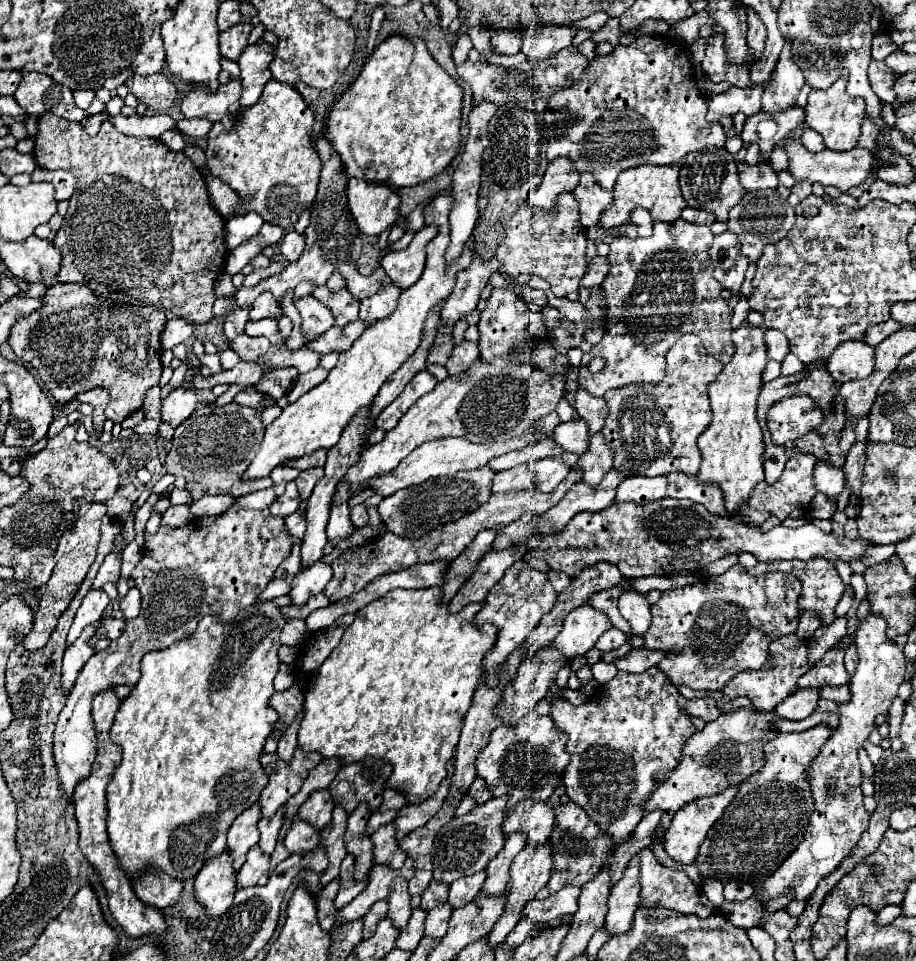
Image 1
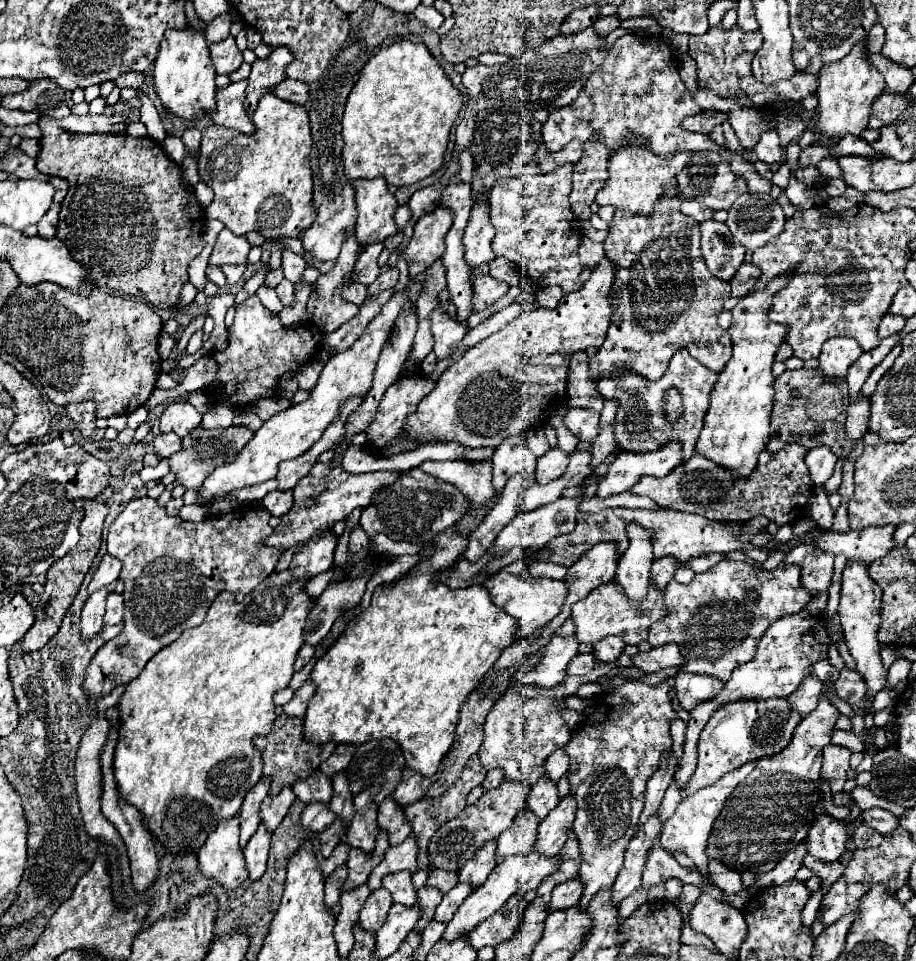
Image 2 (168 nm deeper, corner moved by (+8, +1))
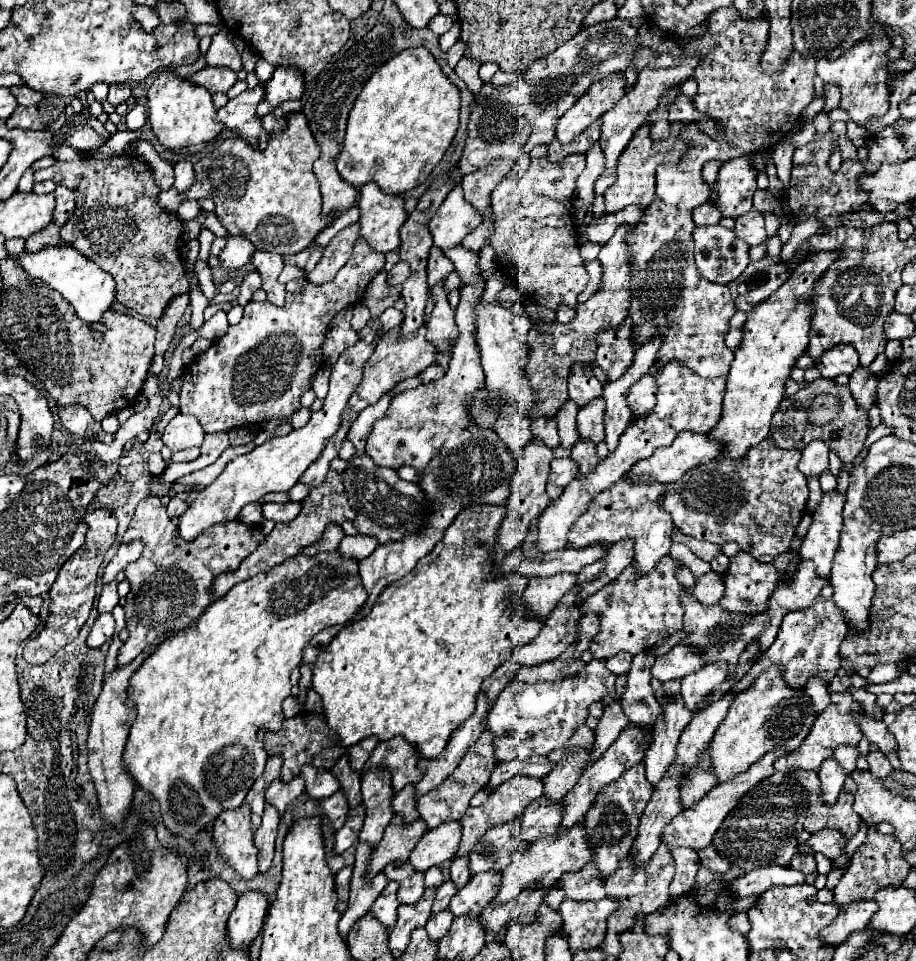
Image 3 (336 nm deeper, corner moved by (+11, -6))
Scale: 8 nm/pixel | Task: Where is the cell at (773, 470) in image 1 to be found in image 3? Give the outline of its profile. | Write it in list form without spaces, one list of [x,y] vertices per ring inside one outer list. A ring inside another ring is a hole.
[[[822,377],[812,383],[806,383],[794,397],[784,397],[778,413],[772,419],[772,429],[770,429],[770,437],[780,449],[792,449],[792,447],[804,449],[810,441],[820,439],[828,443],[832,451],[838,453],[844,465],[852,465],[852,461],[860,455],[868,433],[870,433],[868,413],[864,413],[858,407],[848,387]]]

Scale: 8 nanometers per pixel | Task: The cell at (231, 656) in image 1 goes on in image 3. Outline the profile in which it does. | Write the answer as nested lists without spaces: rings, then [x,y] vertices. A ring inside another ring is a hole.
[[[338,549],[336,551],[324,551],[318,553],[314,557],[306,557],[306,555],[296,555],[286,559],[284,563],[276,565],[272,571],[260,573],[236,587],[232,587],[232,591],[228,595],[224,595],[224,599],[214,601],[204,615],[200,615],[200,619],[196,619],[196,623],[192,623],[192,627],[178,631],[176,635],[168,637],[164,645],[158,645],[158,649],[140,665],[140,669],[132,675],[130,685],[128,685],[128,697],[136,703],[138,715],[136,721],[130,727],[130,739],[124,751],[124,763],[126,769],[130,773],[130,777],[134,779],[134,783],[138,787],[142,787],[144,791],[152,793],[158,801],[160,801],[160,811],[166,817],[166,827],[182,837],[192,837],[198,831],[202,831],[208,823],[212,823],[222,811],[226,809],[236,809],[244,803],[246,793],[250,791],[252,783],[262,775],[264,771],[264,763],[268,759],[268,753],[264,749],[264,743],[258,739],[258,731],[260,729],[280,729],[282,721],[284,721],[284,713],[282,713],[282,701],[290,695],[292,683],[290,683],[290,673],[292,669],[296,669],[300,665],[300,657],[302,657],[302,649],[306,647],[306,643],[320,633],[322,629],[330,627],[330,625],[338,625],[338,623],[348,623],[366,603],[368,593],[360,581],[360,573],[358,573],[358,559],[356,557],[344,557]]]

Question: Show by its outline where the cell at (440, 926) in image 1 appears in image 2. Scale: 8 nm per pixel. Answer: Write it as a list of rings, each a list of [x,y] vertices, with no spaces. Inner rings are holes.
[[[457,884],[455,888],[451,888],[447,894],[443,894],[441,904],[435,910],[435,922],[449,922],[455,914],[455,910],[459,908],[459,904],[463,902],[463,898],[467,898],[471,892],[469,884]]]

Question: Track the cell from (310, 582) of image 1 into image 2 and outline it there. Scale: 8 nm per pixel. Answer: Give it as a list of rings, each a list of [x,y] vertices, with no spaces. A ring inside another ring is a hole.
[[[327,532],[323,538],[309,542],[303,546],[301,552],[293,556],[293,562],[289,566],[289,572],[295,580],[301,578],[315,578],[321,572],[327,572],[333,564],[333,550],[335,550],[337,538],[335,534]]]

